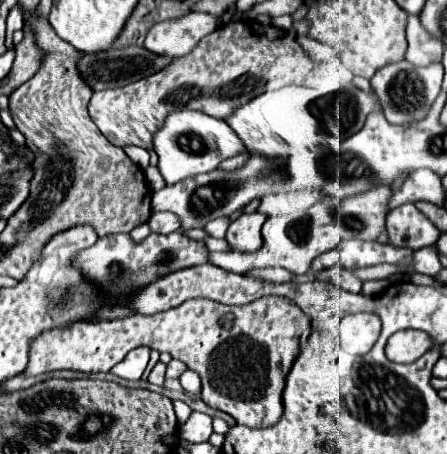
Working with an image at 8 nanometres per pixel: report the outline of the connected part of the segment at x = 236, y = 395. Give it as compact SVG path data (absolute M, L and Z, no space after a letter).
M278 297L258 299L250 305L230 307L222 303L214 303L208 299L190 299L170 311L144 317L144 315L128 315L114 321L98 321L98 323L74 323L66 329L44 331L38 339L34 339L30 347L30 363L26 375L50 373L56 369L72 369L84 373L108 373L116 363L120 363L132 349L148 347L158 353L170 353L174 359L186 363L192 371L196 371L202 379L202 399L212 409L224 411L238 425L246 425L252 429L266 429L280 421L282 409L282 391L286 385L288 369L292 367L302 335L310 331L310 319L298 311L292 303Z

